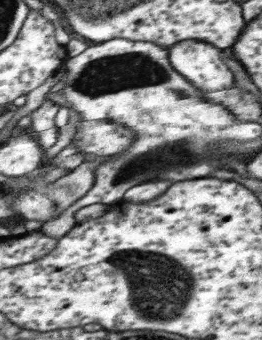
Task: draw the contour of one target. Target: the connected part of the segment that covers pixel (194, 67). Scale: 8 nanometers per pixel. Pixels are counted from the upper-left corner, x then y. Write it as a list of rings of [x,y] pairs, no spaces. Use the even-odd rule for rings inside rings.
[[[182,40],[167,47],[170,64],[196,89],[220,91],[234,86],[232,72],[219,57],[220,49],[208,42]]]

